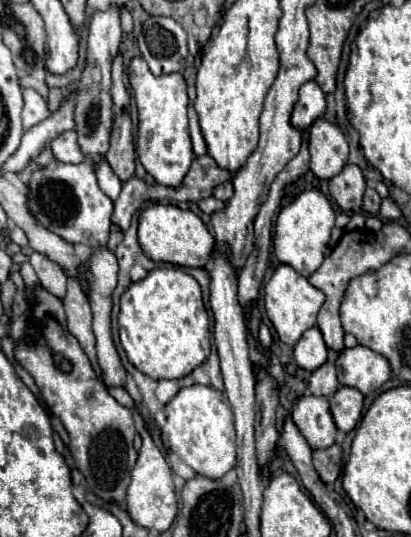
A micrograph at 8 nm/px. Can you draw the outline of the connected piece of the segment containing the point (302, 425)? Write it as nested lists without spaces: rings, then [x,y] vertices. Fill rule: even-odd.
[[[304,395],[292,409],[292,419],[312,449],[326,449],[336,439],[336,423],[330,421],[328,399]],[[332,431],[332,437],[330,437]]]

